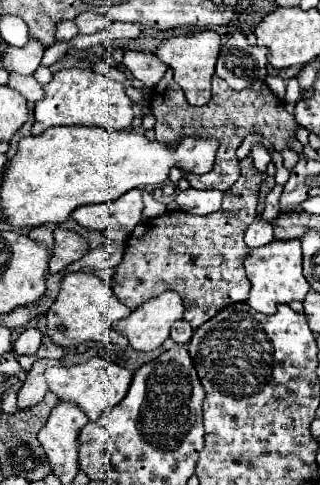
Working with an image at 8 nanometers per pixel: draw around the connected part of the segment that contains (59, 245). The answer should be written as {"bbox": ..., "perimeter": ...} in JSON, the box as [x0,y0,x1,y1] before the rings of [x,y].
{"bbox":[49,228,87,274],"perimeter":[[[55,228],[55,246],[53,246],[53,258],[49,260],[49,272],[57,274],[65,266],[81,260],[87,252],[87,240],[79,236],[73,230]]]}

